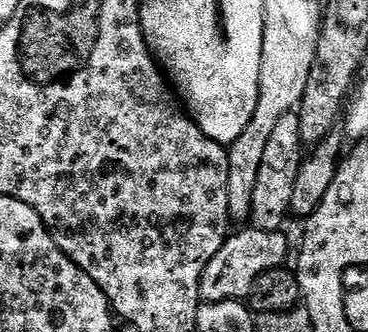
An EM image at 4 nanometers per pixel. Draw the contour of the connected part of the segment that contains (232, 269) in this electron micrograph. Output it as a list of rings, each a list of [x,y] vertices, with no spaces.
[[[252,225],[227,235],[220,253],[216,253],[212,261],[208,261],[202,274],[200,293],[203,300],[207,303],[225,299],[249,300],[258,278],[287,262],[286,258],[290,255],[290,243],[284,236],[282,231],[265,231],[256,229]]]

